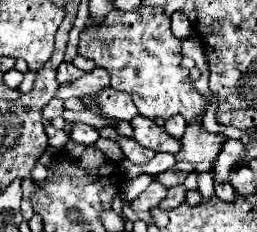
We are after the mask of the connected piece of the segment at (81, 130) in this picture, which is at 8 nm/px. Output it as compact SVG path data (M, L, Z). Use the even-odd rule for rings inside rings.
M75 123L69 137L75 143L81 143L81 145L93 145L99 139L99 133L97 133L95 127L89 127L89 125L83 125L83 123Z

